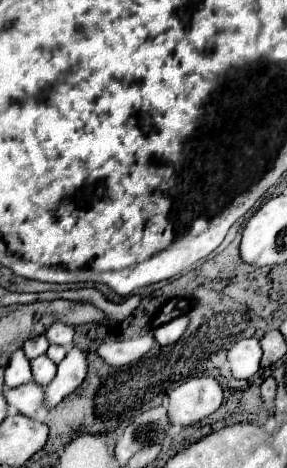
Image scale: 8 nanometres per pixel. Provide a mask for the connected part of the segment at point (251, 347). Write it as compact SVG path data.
M255 338L239 340L227 352L227 360L231 366L231 374L235 378L251 378L259 370L259 360L261 360L259 340L255 340Z

